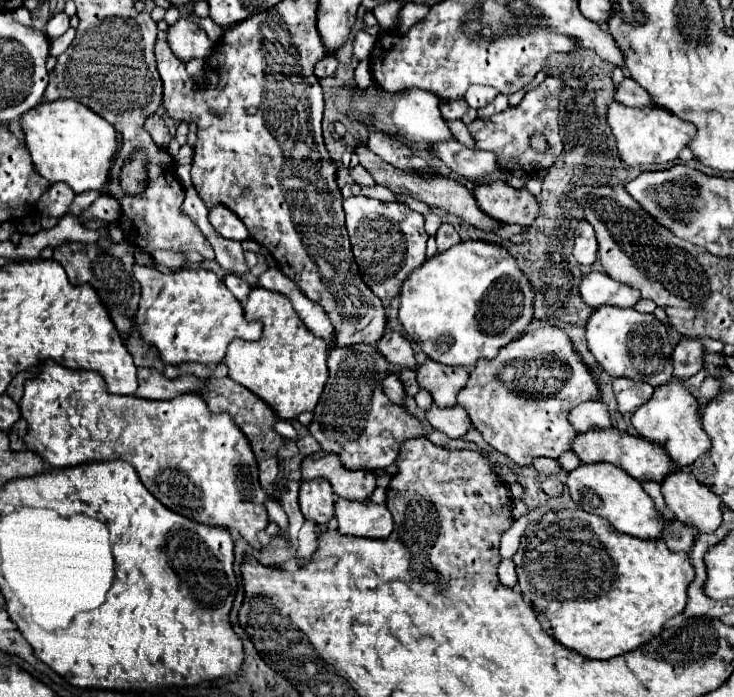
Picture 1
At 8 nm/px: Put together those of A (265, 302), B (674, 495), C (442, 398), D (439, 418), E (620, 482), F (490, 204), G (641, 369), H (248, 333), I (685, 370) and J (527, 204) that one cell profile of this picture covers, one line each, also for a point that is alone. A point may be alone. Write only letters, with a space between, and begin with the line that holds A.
A
B
C
D
E
F J
G
H
I

